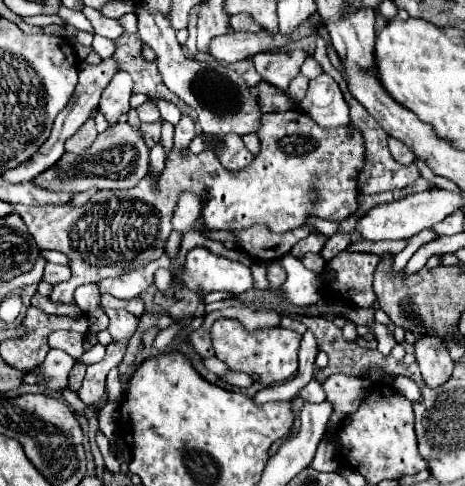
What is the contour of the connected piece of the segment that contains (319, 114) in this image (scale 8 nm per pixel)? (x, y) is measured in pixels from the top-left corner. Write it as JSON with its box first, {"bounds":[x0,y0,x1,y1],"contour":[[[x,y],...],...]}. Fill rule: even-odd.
{"bounds":[299,73,349,129],"contour":[[[325,73],[309,81],[309,91],[299,103],[299,109],[323,129],[347,127],[349,123],[349,107],[343,99],[343,93],[333,77]]]}

